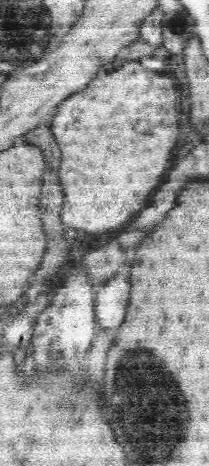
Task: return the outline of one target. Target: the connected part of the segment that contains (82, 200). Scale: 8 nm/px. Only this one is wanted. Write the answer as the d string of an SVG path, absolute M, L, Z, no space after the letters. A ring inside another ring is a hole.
M124 58L112 60L106 67L102 67L84 90L68 96L68 100L60 104L56 116L52 118L52 128L56 142L62 148L62 224L80 228L86 233L103 233L126 224L134 218L136 212L142 212L150 204L150 194L156 190L156 184L160 184L166 176L166 170L174 166L172 152L178 144L178 89L176 80L170 76L145 69L138 60ZM138 120L146 120L150 130L140 134L136 130Z

